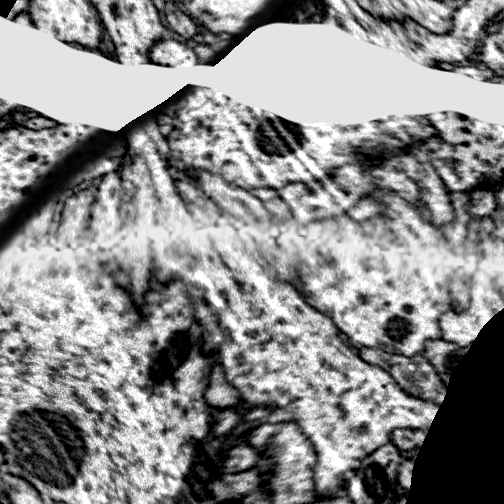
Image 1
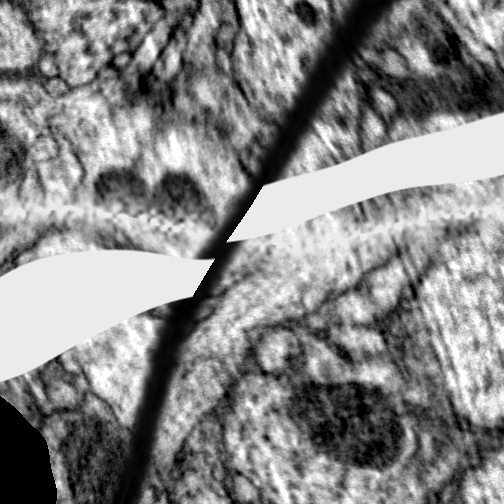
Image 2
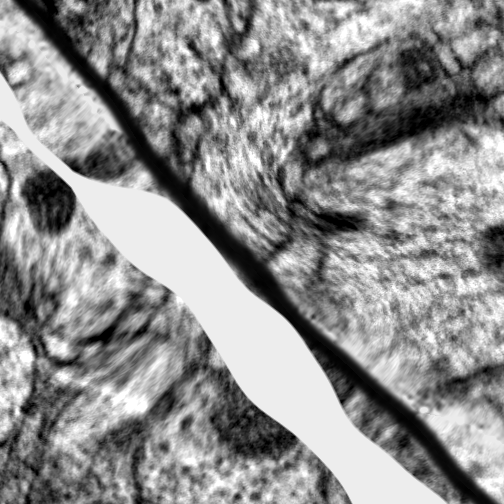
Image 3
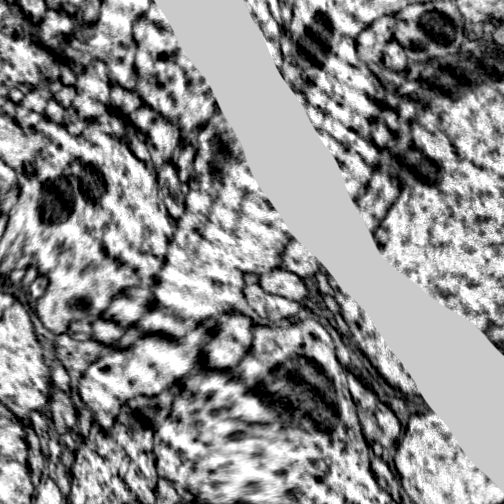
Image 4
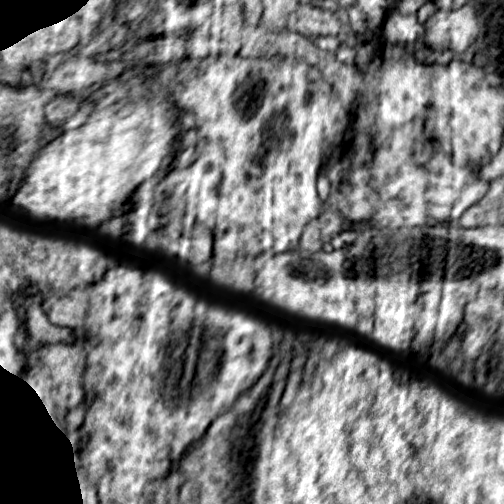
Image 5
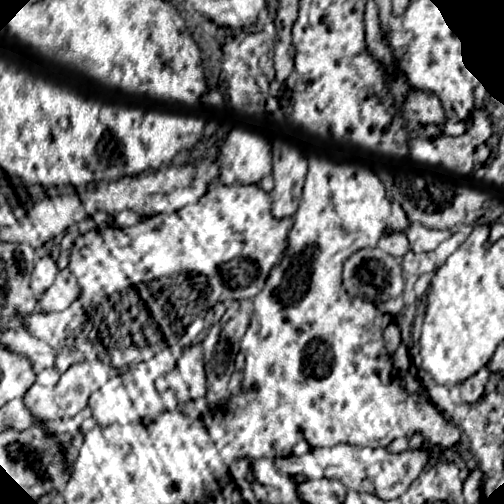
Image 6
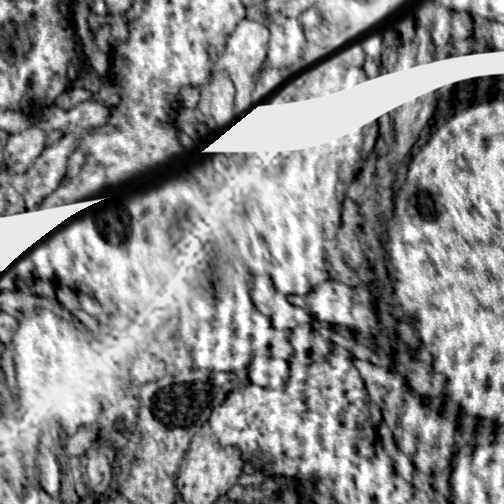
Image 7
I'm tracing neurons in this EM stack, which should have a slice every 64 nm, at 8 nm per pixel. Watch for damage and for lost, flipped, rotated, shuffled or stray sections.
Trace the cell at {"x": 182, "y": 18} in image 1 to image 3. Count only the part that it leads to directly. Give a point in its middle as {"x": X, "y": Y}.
{"x": 29, "y": 435}

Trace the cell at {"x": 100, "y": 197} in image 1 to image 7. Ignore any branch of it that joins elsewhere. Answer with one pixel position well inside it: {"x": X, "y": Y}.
{"x": 338, "y": 304}

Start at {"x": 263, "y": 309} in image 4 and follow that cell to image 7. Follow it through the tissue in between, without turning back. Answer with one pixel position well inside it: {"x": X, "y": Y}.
{"x": 266, "y": 295}

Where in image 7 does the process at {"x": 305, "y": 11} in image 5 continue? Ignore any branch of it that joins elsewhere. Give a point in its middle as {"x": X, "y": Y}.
{"x": 20, "y": 152}

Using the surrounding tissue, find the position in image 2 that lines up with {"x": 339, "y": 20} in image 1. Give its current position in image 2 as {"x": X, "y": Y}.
{"x": 112, "y": 153}

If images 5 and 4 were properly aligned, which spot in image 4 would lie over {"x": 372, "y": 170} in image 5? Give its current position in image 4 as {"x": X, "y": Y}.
{"x": 153, "y": 99}

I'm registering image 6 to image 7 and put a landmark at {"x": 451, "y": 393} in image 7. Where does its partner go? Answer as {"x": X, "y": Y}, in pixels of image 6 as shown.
{"x": 198, "y": 80}

